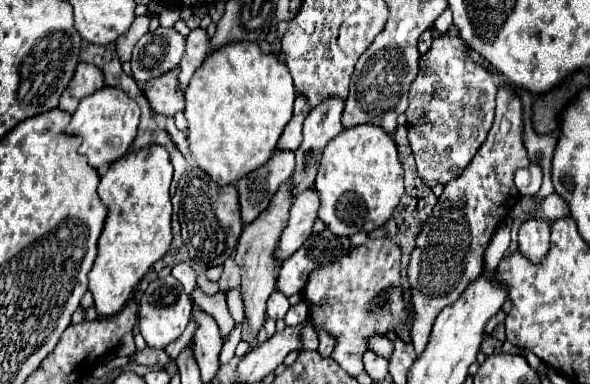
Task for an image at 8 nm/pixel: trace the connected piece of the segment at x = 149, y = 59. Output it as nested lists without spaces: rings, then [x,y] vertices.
[[[158,27],[156,31],[146,33],[132,51],[132,77],[138,87],[144,87],[146,81],[168,73],[180,65],[184,55],[186,37],[176,29]]]

